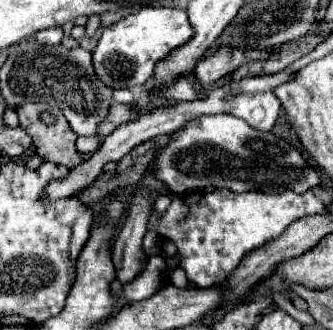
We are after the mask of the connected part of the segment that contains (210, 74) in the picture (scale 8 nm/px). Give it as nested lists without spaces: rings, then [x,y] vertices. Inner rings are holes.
[[[220,48],[216,50],[212,56],[200,60],[196,64],[196,80],[200,84],[212,84],[216,80],[220,80],[226,74],[232,74],[234,70],[238,70],[244,62],[250,60],[266,60],[268,52],[260,52],[260,50],[250,50],[250,52],[240,52],[240,50],[232,50],[232,48]]]

